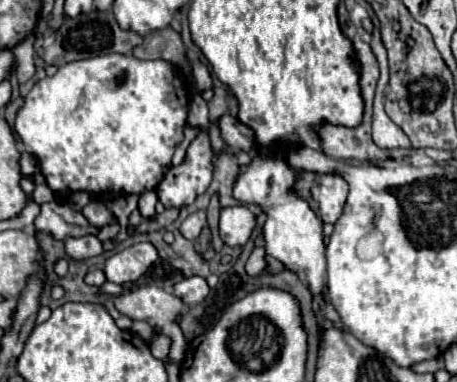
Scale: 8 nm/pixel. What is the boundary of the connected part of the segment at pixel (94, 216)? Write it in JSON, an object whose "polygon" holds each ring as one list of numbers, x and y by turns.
{"polygon":[[98,200,89,203,82,209,82,213,88,221,96,226,104,226,110,224,114,220,114,215,108,208]]}

